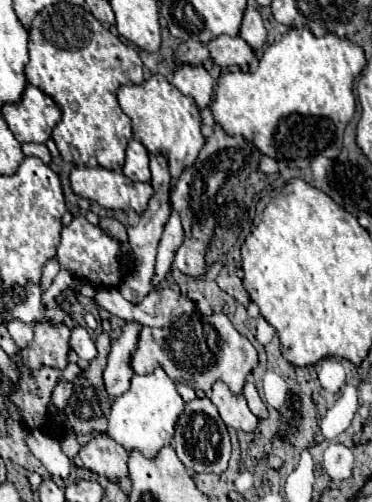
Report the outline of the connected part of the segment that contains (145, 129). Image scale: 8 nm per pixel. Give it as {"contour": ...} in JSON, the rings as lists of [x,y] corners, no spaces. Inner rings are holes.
{"contour":[[[154,75],[142,85],[120,87],[118,101],[122,111],[132,121],[132,131],[138,141],[144,143],[148,153],[164,155],[168,159],[168,171],[172,177],[172,185],[178,181],[180,173],[194,165],[200,149],[204,147],[204,135],[200,131],[202,119],[200,109],[190,97],[184,97],[172,83],[162,75]]]}

